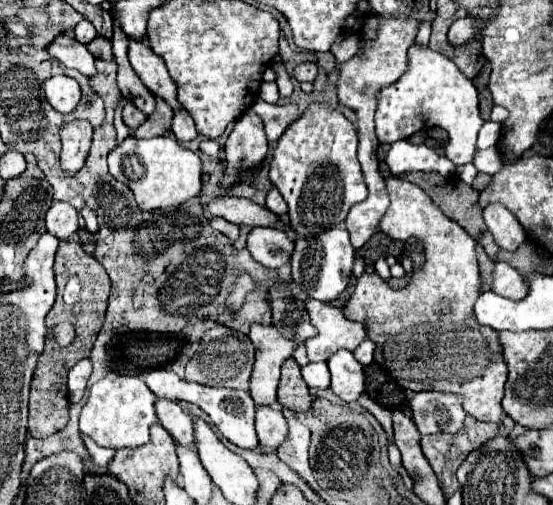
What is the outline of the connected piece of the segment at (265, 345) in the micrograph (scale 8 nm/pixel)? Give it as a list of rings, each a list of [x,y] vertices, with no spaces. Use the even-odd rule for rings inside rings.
[[[251,325],[249,339],[255,345],[255,365],[251,375],[251,397],[255,405],[273,405],[277,401],[279,369],[295,351],[295,343],[285,339],[275,325]]]

